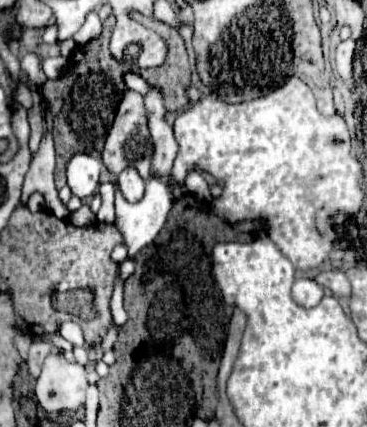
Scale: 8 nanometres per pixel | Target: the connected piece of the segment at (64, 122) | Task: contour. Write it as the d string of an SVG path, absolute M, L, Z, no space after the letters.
M103 27L103 33L75 49L69 59L67 71L53 81L47 81L41 87L43 97L51 105L53 121L55 121L55 149L57 149L57 167L55 167L55 185L61 189L65 185L65 167L75 153L89 153L93 157L101 157L103 143L107 131L113 123L115 109L119 103L119 91L125 91L123 71L125 63L113 59L109 53L109 39L113 27Z

